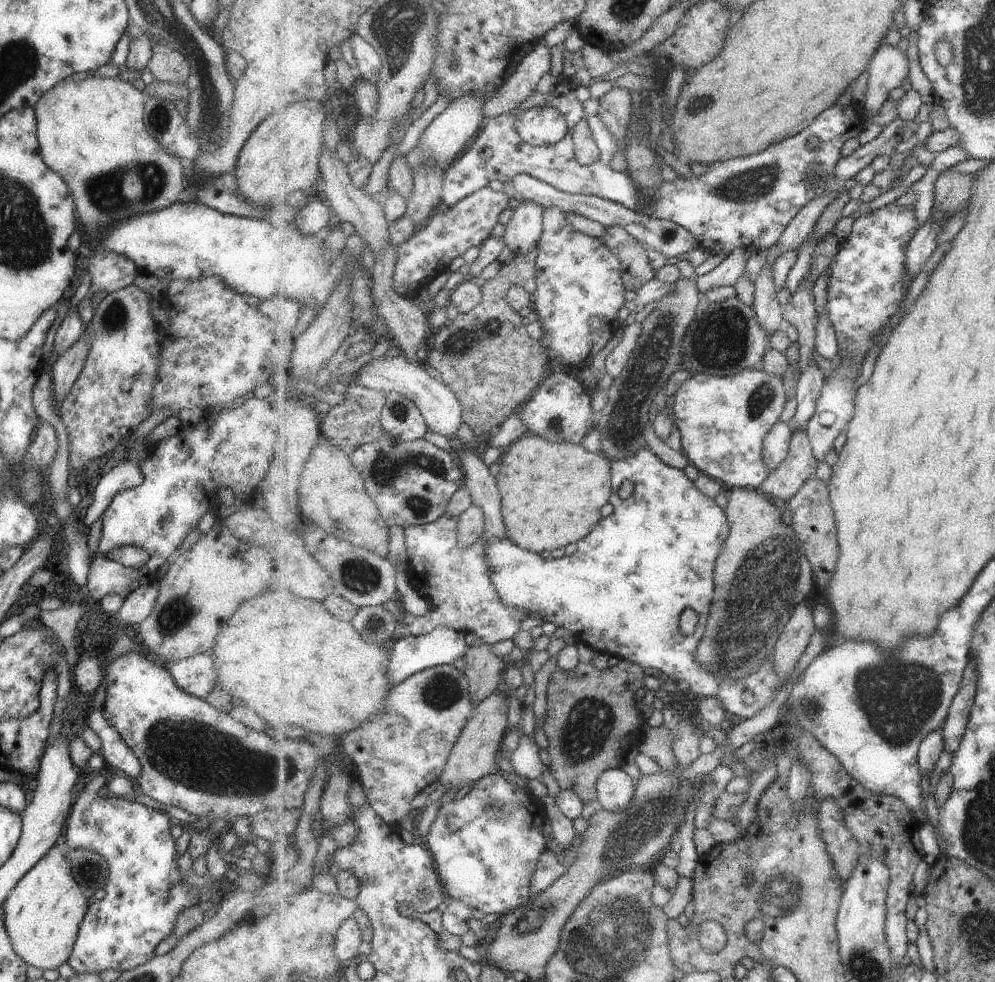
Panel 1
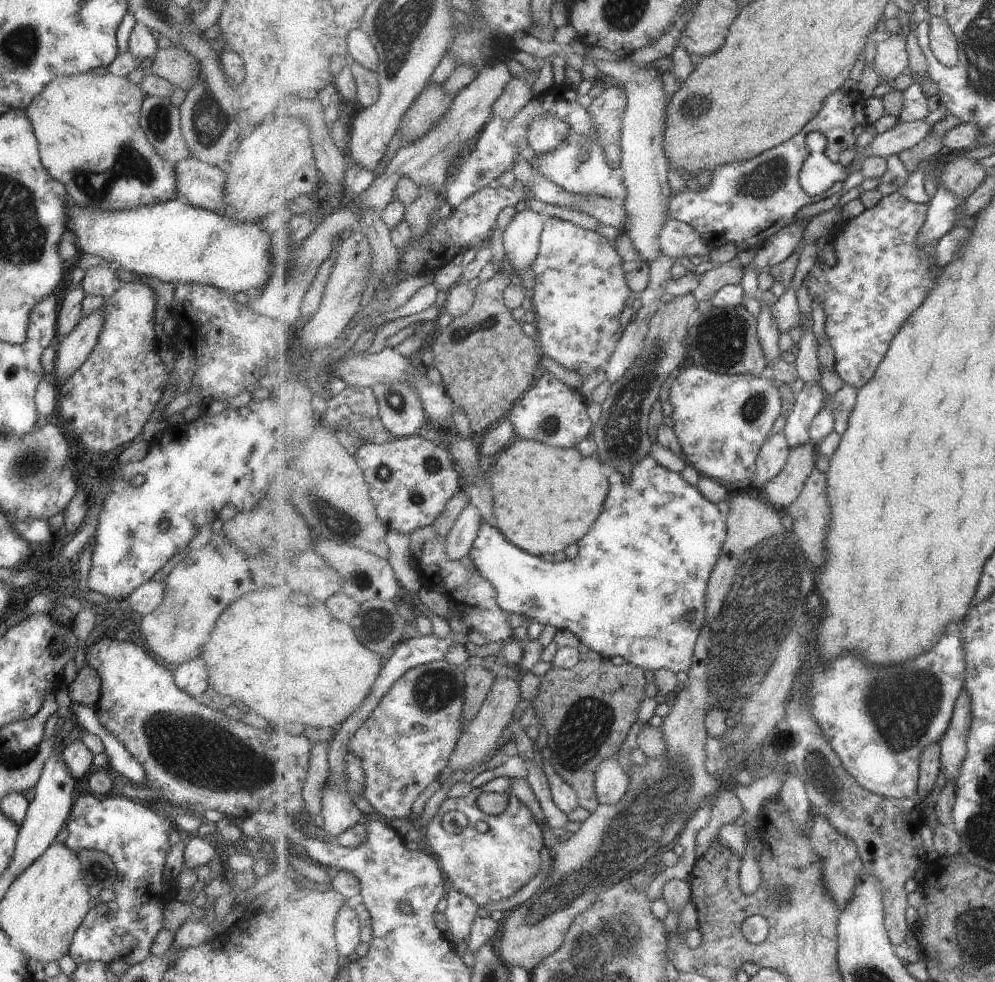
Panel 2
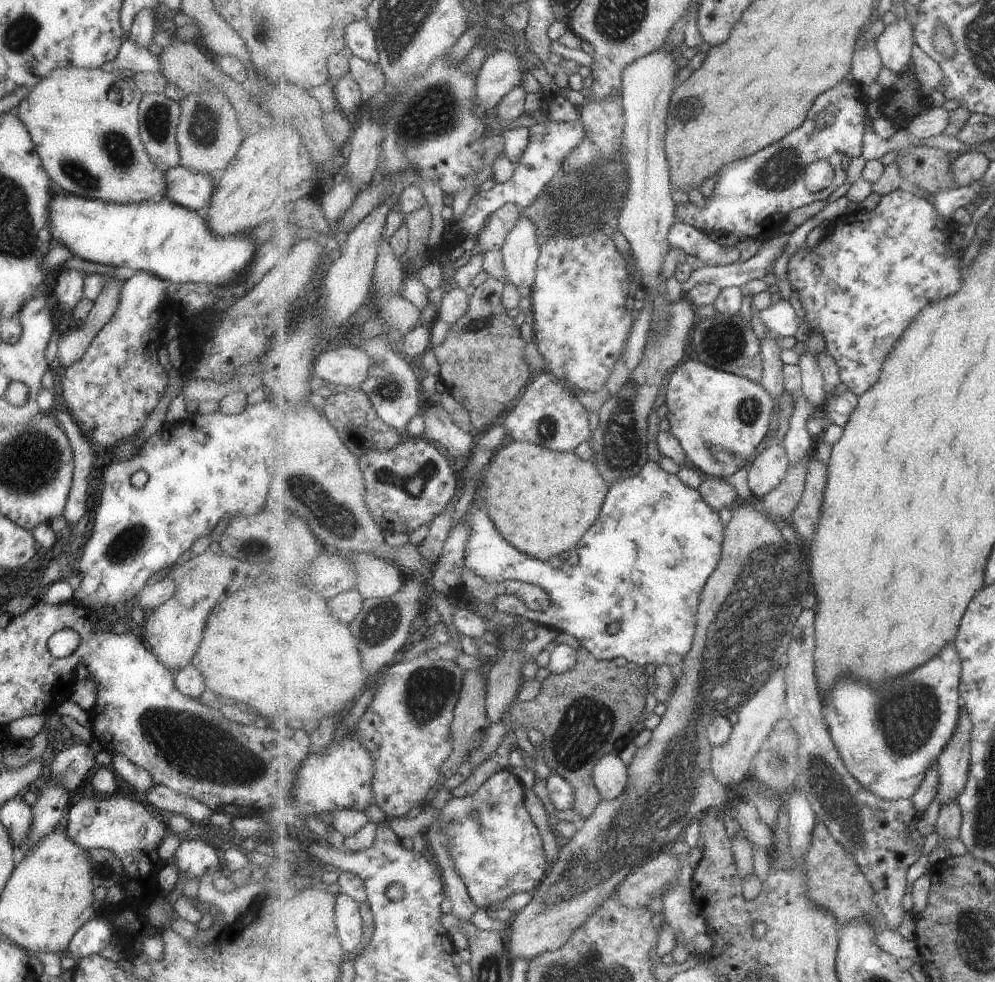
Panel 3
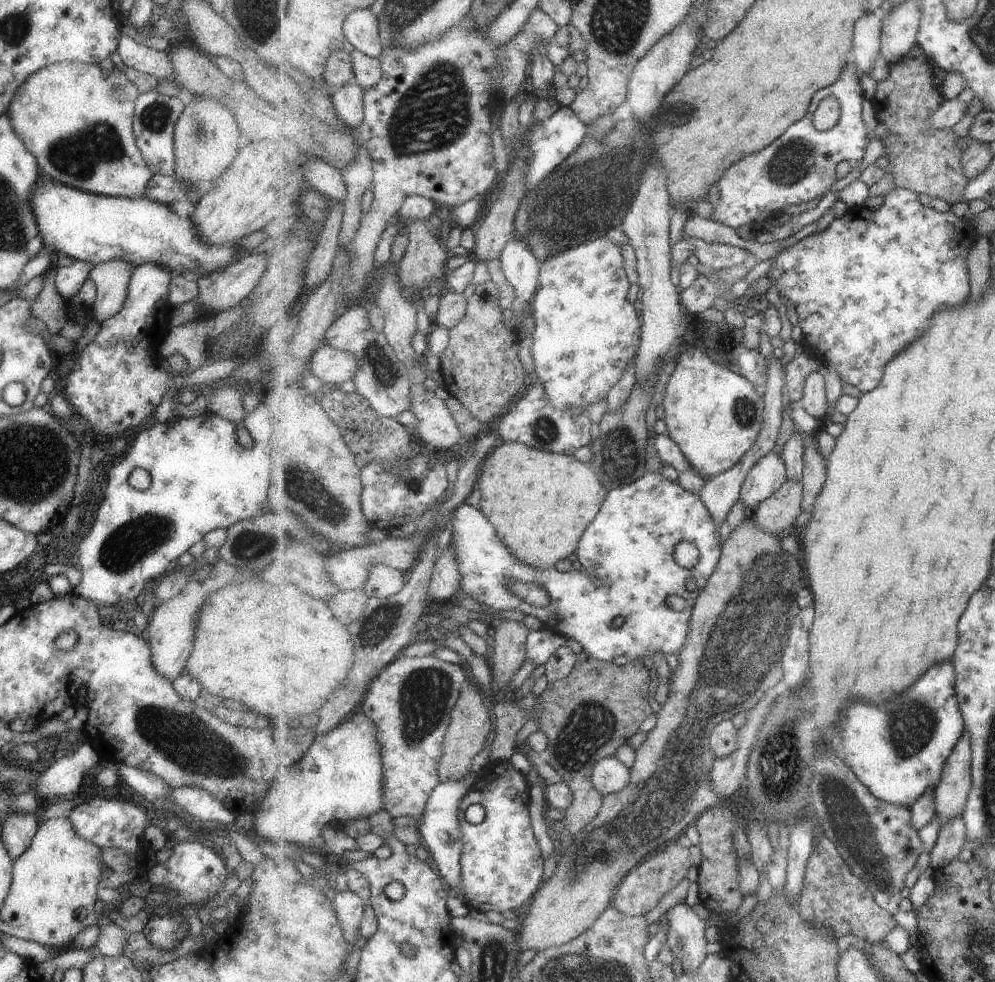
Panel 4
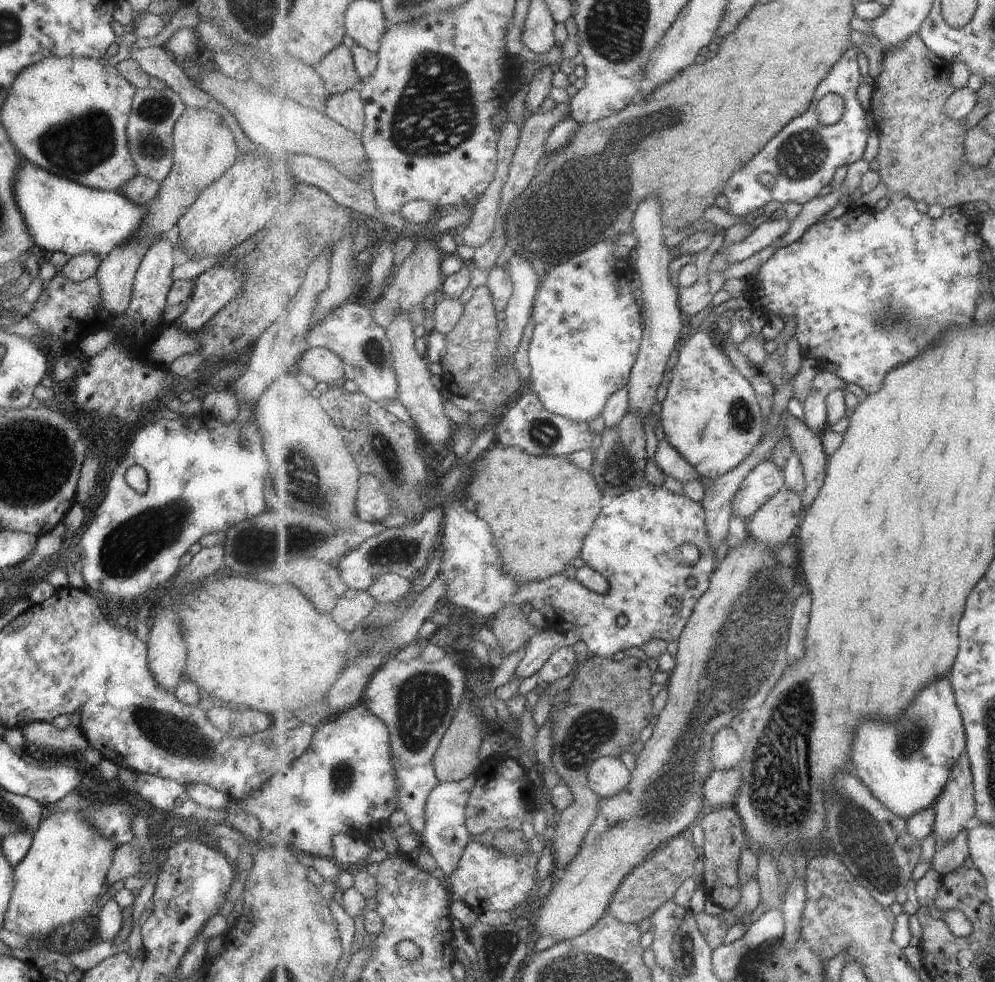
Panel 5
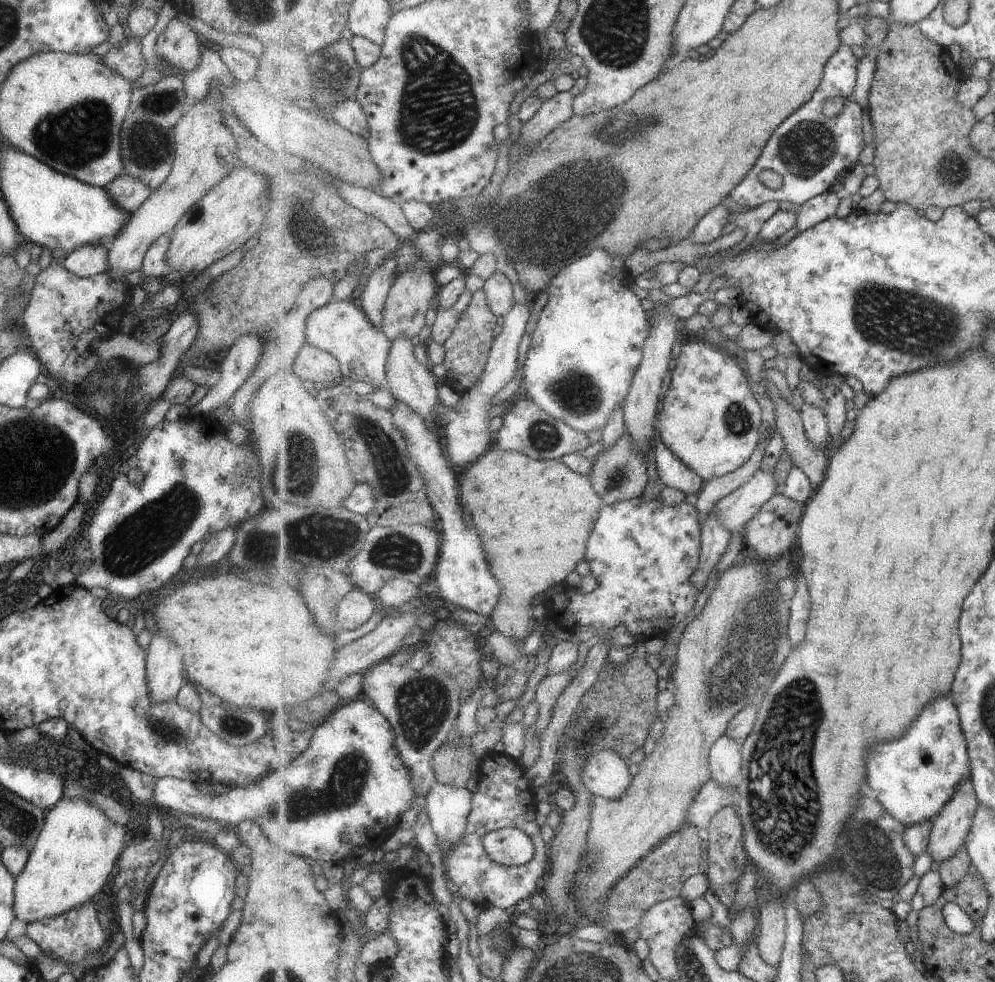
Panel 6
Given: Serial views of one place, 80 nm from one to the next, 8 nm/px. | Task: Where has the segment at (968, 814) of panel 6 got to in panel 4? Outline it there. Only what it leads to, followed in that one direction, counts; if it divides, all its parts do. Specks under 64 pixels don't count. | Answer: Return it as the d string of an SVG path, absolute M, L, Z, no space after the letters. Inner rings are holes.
M966 728L958 746L948 759L942 782L936 788L936 816L941 825L963 817L973 788L972 748Z

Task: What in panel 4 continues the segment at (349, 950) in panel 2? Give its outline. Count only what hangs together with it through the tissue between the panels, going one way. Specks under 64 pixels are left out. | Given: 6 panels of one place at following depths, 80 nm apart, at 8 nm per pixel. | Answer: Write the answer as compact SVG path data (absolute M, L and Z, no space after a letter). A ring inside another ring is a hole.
M351 890L331 894L334 898L338 919L344 930L344 936L351 944L351 948L355 948L354 944L358 939L357 934L359 934L362 927L362 920L368 902L365 902Z

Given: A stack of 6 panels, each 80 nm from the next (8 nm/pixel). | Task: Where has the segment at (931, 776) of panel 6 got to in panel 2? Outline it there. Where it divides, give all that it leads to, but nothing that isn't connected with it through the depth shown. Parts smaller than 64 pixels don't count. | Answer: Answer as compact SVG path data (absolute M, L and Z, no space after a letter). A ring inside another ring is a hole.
M963 621L951 622L945 628L943 638L933 650L917 656L905 664L891 668L869 668L861 660L847 660L847 652L824 667L815 665L815 674L810 678L811 714L819 722L825 740L831 744L845 770L857 783L874 794L889 799L917 800L919 792L921 752L929 744L943 740L955 704L965 687L967 656L963 648Z

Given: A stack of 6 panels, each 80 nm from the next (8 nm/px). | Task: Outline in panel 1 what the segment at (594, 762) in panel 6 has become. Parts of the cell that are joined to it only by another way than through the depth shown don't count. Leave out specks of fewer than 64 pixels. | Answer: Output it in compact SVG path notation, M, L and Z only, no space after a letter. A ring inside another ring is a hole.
M611 768L603 772L598 783L598 804L608 812L625 812L627 806L633 806L636 782L621 770Z

